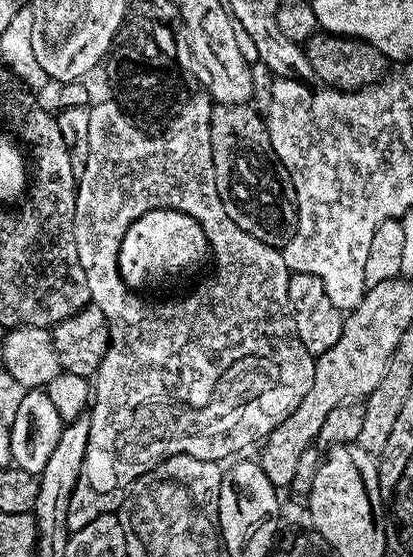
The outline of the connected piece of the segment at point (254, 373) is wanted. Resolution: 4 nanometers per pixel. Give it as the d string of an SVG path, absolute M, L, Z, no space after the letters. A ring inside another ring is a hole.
M197 92L164 127L162 138L148 138L145 135L148 133L136 125L116 101L94 101L91 105L87 162L77 180L73 231L92 305L98 306L103 316L107 316L109 347L91 386L87 452L65 517L65 528L70 532L87 528L87 524L99 516L114 513L133 481L155 469L166 458L186 454L195 456L195 460L220 463L221 458L229 454L229 422L233 425L234 440L249 442L253 430L268 432L287 420L287 416L299 408L299 400L307 396L307 388L311 388L315 358L303 348L293 312L289 309L287 284L291 272L284 253L243 232L243 228L227 216L227 208L223 208L223 200L219 200L209 131L214 105L208 94ZM152 210L178 210L191 216L201 225L209 241L213 275L199 283L193 294L174 302L148 302L140 298L137 295L140 293L126 286L117 271L117 253L125 230L134 218Z

